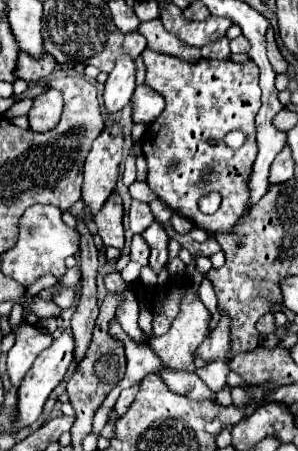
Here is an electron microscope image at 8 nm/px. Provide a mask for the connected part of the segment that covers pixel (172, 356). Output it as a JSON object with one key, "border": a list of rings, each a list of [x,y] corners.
{"border":[[[182,247],[180,259],[186,263],[186,277],[192,277],[192,289],[186,289],[184,305],[180,307],[178,317],[172,321],[170,331],[168,331],[166,335],[160,335],[160,337],[150,339],[150,349],[160,357],[160,361],[162,361],[164,367],[170,367],[170,369],[174,369],[174,371],[194,373],[194,371],[196,371],[196,365],[194,365],[194,361],[192,361],[192,353],[194,353],[194,349],[210,335],[212,313],[210,313],[210,311],[204,307],[204,303],[198,299],[198,285],[200,285],[200,281],[202,281],[202,275],[196,271],[196,267],[194,267],[194,263],[192,263],[192,257],[190,257],[190,251]]]}

